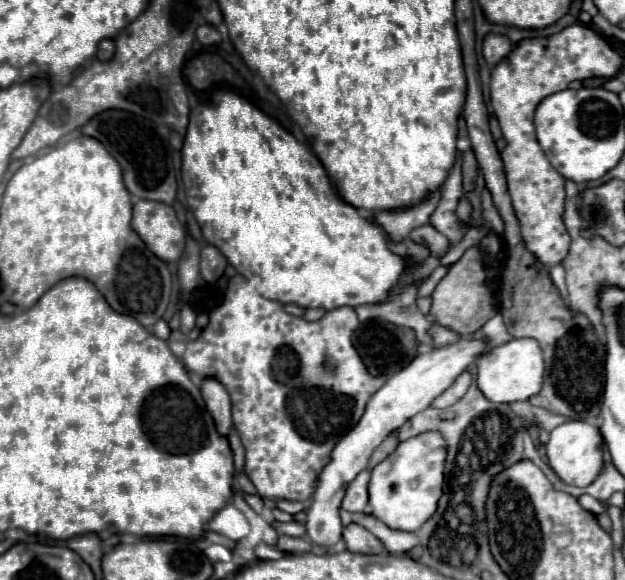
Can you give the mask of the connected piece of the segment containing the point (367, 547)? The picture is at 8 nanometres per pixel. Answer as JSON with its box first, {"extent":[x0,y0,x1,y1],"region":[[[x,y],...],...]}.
{"extent":[343,524,385,554],"region":[[[349,524],[343,528],[343,540],[347,544],[349,552],[359,552],[359,554],[379,554],[385,548],[381,546],[381,542],[369,534],[369,530],[365,530],[359,524]]]}

